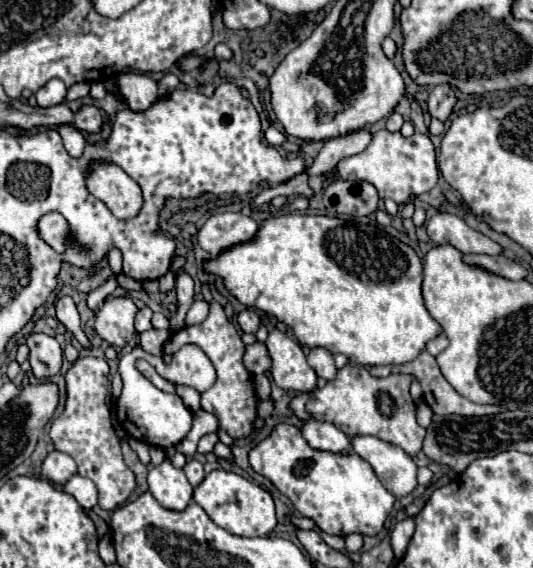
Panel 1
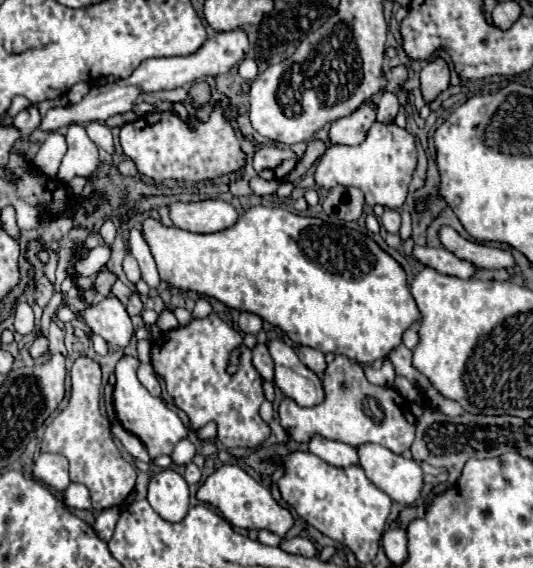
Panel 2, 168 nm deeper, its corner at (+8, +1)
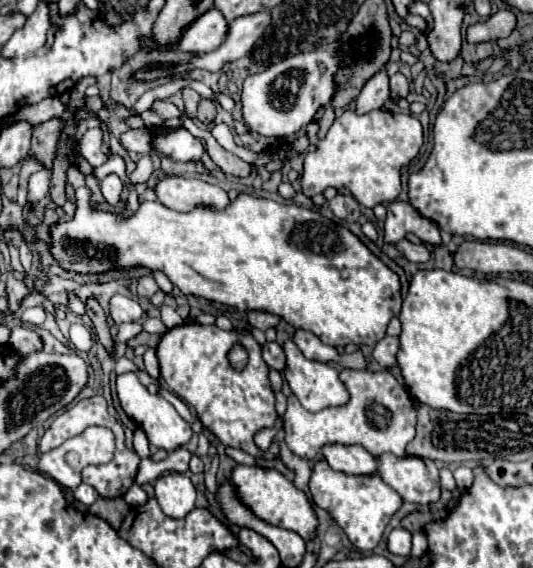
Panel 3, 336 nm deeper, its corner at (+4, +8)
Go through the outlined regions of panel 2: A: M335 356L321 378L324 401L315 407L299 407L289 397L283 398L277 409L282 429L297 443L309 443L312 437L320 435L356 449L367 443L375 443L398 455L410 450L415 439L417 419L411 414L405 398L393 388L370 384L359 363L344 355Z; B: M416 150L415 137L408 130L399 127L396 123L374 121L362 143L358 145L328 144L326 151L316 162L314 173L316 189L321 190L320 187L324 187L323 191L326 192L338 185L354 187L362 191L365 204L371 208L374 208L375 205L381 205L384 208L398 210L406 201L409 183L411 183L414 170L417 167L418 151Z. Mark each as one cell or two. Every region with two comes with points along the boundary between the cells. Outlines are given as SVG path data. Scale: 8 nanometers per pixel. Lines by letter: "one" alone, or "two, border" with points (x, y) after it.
A: one
B: one

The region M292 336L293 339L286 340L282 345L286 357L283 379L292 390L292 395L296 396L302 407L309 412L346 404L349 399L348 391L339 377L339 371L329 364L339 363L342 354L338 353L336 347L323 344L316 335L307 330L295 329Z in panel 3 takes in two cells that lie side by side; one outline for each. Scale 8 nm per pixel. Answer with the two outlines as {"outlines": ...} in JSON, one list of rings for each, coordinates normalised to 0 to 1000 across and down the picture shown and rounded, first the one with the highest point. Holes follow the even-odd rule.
{"outlines":[[[[553,579],[553,586],[548,592],[550,602],[555,604],[563,620],[567,620],[578,634],[608,639],[636,639],[642,623],[634,621],[630,611],[606,606],[606,602],[602,602],[593,590],[585,588],[585,585]]],[[[550,597],[537,599],[529,607],[537,629],[537,644],[531,651],[531,667],[537,669],[548,695],[567,711],[567,717],[580,725],[597,725],[608,718],[638,715],[649,711],[655,702],[653,688],[645,681],[636,653],[623,648],[617,639],[578,634],[570,623],[563,620]]]]}

